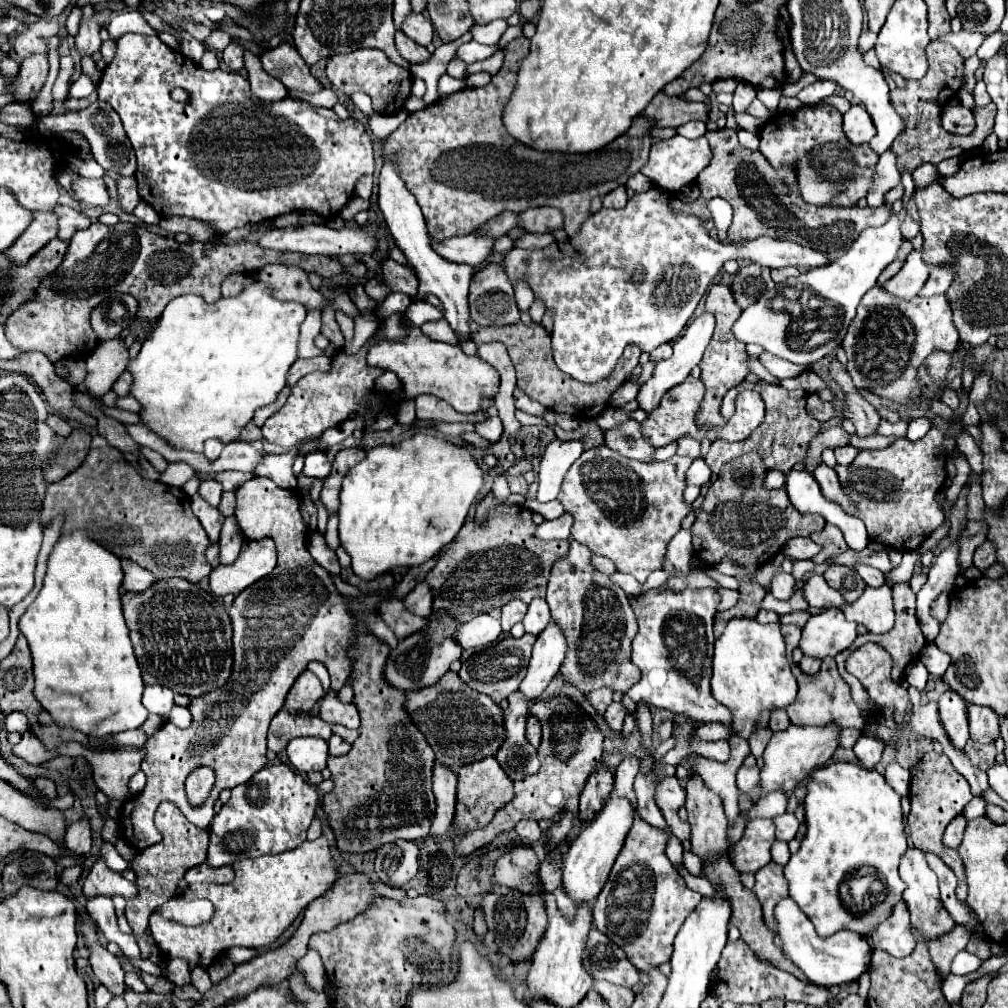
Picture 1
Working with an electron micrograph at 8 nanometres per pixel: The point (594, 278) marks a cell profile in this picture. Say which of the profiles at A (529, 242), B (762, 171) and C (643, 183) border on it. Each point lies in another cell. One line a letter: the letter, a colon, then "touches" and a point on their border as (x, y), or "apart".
A: touches (534, 249)
B: touches (786, 240)
C: touches (644, 191)

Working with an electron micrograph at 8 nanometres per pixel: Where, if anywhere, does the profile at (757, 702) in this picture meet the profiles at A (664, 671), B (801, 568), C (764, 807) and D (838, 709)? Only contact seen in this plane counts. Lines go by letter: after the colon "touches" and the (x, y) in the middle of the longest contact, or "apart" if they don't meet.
A: touches (712, 693)
B: apart
C: apart
D: touches (790, 667)

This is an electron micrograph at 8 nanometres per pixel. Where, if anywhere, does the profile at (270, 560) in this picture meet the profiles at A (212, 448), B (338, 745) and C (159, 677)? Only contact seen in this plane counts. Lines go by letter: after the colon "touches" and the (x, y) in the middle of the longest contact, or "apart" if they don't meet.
A: apart
B: apart
C: touches (213, 594)

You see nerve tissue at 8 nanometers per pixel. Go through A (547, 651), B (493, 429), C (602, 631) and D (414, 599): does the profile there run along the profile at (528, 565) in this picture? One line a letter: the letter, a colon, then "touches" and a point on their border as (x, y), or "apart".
A: apart
B: apart
C: touches (552, 567)
D: touches (433, 595)

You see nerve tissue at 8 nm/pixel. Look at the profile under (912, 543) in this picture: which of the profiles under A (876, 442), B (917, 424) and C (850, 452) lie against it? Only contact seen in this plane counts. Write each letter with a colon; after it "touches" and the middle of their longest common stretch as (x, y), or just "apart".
A: touches (880, 448)
B: touches (919, 438)
C: touches (851, 462)

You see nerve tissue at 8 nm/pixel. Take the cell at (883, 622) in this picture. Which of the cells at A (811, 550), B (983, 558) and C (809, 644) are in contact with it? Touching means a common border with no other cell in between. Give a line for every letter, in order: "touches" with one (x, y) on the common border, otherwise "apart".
A: apart
B: apart
C: touches (847, 619)

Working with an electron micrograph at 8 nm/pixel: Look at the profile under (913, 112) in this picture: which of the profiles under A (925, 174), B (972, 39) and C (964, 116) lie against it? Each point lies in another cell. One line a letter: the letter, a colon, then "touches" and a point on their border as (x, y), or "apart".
A: touches (923, 163)
B: touches (953, 47)
C: touches (946, 130)

